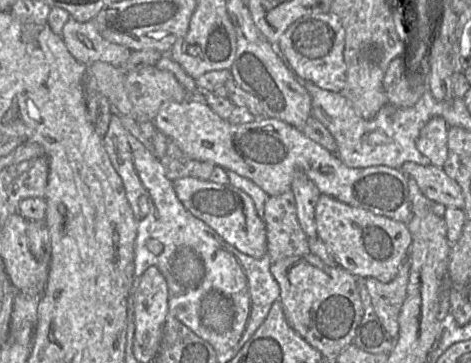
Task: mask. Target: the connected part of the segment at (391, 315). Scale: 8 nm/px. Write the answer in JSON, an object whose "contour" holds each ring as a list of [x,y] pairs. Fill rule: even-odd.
{"contour":[[[407,253],[392,281],[382,283],[372,277],[365,279],[374,312],[387,333],[394,339],[399,332],[398,318],[406,298],[409,269],[410,258]]]}

